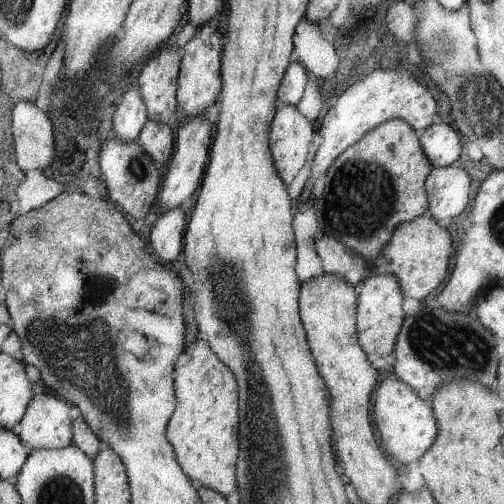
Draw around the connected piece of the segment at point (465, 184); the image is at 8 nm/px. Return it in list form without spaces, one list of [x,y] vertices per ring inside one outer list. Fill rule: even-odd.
[[[434,167],[426,180],[429,215],[434,220],[456,218],[470,202],[470,188],[472,180],[462,167]]]

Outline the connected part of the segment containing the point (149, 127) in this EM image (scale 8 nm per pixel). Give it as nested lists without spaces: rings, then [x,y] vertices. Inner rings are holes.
[[[148,119],[140,131],[138,141],[161,169],[174,154],[174,132],[168,124]]]

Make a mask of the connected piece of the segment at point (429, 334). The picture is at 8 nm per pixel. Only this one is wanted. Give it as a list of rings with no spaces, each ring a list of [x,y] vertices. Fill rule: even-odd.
[[[424,306],[420,314],[408,316],[403,326],[395,348],[394,374],[411,385],[424,400],[430,400],[444,384],[460,378],[480,382],[486,388],[494,386],[497,381],[496,364],[499,365],[500,359],[494,350],[496,338],[476,318],[468,314],[448,314],[442,308]]]

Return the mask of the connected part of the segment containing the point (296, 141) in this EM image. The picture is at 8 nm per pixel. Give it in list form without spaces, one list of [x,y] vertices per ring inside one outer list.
[[[280,103],[276,124],[272,124],[272,152],[276,152],[276,168],[290,184],[306,162],[314,126],[298,112],[298,108]]]

